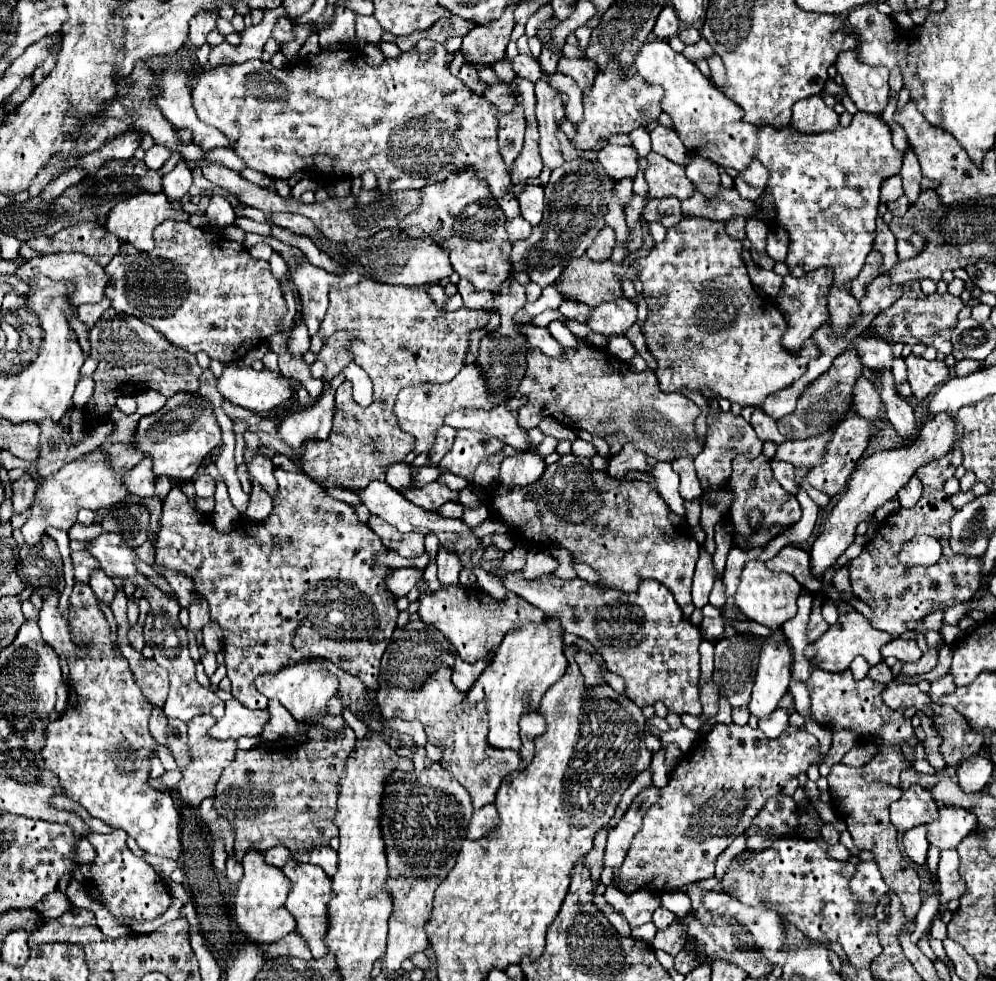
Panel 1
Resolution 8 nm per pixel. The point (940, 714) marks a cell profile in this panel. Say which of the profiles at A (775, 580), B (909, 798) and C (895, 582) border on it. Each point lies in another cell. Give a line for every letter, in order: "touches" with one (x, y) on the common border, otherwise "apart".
A: apart
B: apart
C: apart

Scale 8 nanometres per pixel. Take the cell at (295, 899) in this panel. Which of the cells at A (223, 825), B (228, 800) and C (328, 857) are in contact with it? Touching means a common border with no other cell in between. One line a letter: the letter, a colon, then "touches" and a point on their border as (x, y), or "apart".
A: apart
B: touches (299, 860)
C: touches (321, 867)

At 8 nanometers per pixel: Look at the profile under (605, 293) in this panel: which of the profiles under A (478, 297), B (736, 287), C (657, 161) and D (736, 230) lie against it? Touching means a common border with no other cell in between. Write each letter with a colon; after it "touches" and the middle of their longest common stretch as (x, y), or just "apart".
A: apart
B: touches (634, 270)
C: apart
D: apart

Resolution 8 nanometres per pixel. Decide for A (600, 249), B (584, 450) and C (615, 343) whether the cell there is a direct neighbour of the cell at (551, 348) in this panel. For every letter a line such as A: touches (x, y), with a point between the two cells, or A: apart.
A: apart
B: apart
C: apart

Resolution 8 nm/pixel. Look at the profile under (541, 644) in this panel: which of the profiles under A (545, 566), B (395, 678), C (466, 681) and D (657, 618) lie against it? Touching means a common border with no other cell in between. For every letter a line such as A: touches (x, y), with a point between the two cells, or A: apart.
A: apart
B: touches (487, 725)
C: touches (479, 676)
D: touches (558, 621)

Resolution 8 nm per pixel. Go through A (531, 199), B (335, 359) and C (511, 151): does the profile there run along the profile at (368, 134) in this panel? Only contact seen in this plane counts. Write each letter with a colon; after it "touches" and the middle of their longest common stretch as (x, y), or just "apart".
A: touches (519, 206)
B: apart
C: touches (497, 143)

